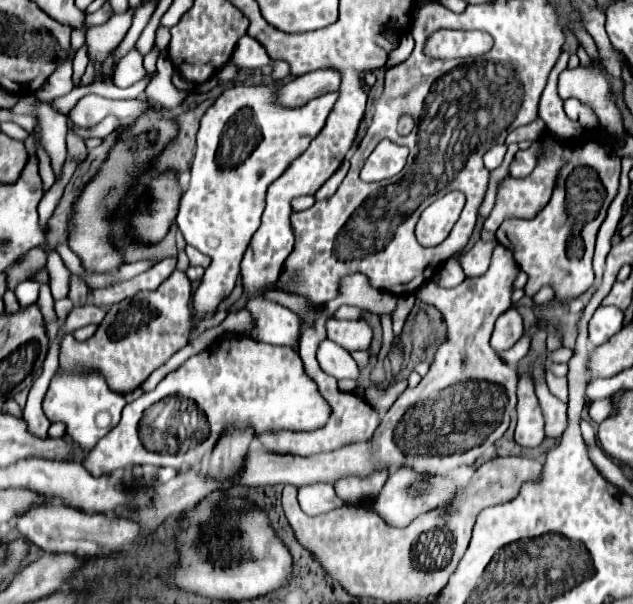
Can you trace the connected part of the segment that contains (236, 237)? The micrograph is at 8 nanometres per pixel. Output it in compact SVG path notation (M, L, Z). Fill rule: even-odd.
M232 86L220 94L220 98L206 110L200 120L198 130L198 146L196 156L192 162L192 176L188 190L182 194L180 200L180 216L176 222L184 234L186 244L198 248L202 254L212 258L212 264L206 268L198 288L192 292L192 308L194 308L194 326L206 316L214 314L218 304L232 292L238 274L240 274L240 260L248 248L250 238L260 226L260 216L264 212L264 200L268 186L290 166L294 158L298 158L312 138L322 130L334 102L336 92L318 96L300 108L282 108L274 102L276 86Z

